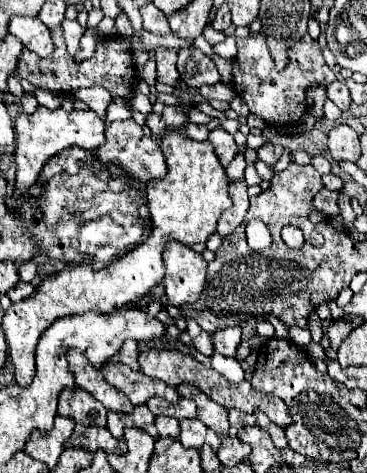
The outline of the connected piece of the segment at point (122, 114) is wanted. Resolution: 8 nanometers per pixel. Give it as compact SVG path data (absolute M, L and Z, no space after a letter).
M112 102L107 108L104 118L105 122L109 124L113 121L122 121L125 119L132 119L131 111L124 106L119 106Z

